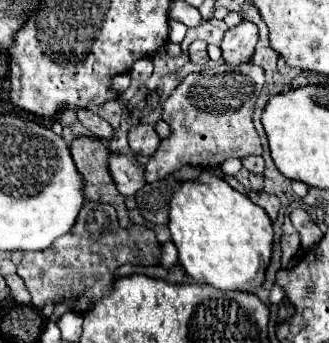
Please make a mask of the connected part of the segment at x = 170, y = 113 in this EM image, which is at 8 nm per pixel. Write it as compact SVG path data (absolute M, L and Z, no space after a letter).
M218 62L210 68L188 74L164 102L162 120L170 126L170 138L160 142L158 150L146 164L146 182L164 178L186 164L214 168L228 158L262 154L260 136L252 124L252 112L264 80L264 68L254 62Z

